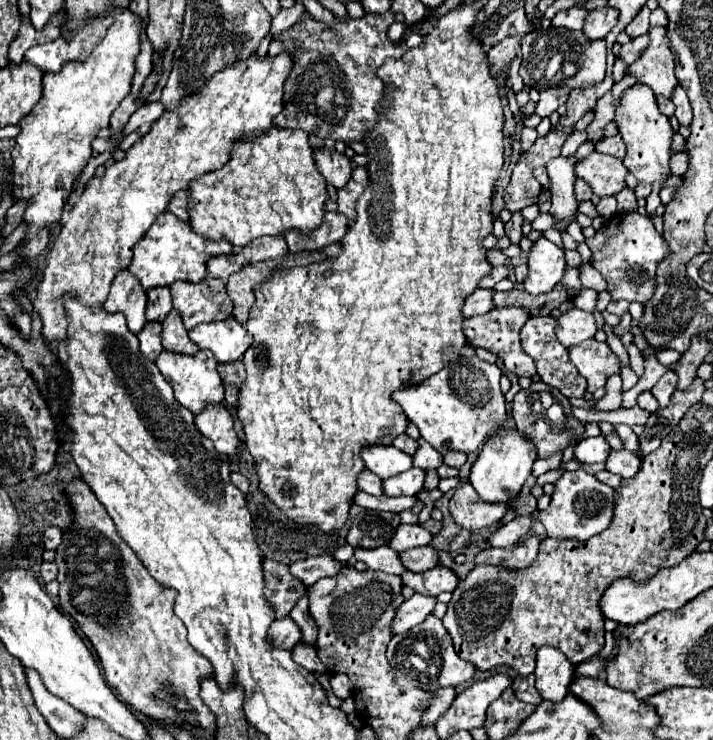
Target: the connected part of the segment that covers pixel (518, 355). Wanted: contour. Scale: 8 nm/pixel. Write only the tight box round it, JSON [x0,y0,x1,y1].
[464,306,536,377]

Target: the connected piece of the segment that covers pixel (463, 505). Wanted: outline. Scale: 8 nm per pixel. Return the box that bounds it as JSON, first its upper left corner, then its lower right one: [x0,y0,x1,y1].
[450,483,506,531]

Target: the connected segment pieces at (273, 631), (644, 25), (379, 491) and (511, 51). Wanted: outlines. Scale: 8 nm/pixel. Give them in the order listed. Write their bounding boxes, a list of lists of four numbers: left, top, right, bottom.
[[268,617,302,649],[624,5,650,39],[358,471,384,495],[488,37,522,93]]

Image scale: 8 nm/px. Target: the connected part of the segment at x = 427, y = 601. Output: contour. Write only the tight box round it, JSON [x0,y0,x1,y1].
[392,593,436,633]

